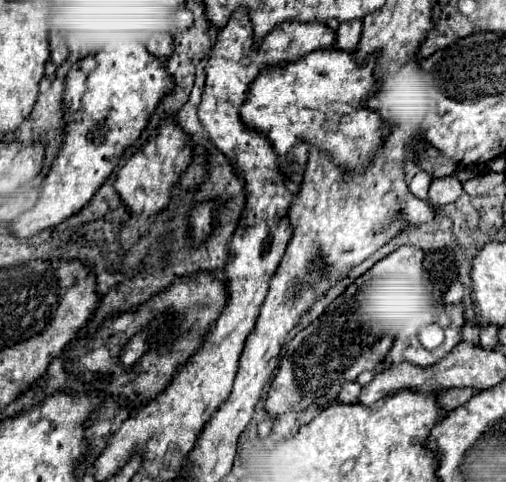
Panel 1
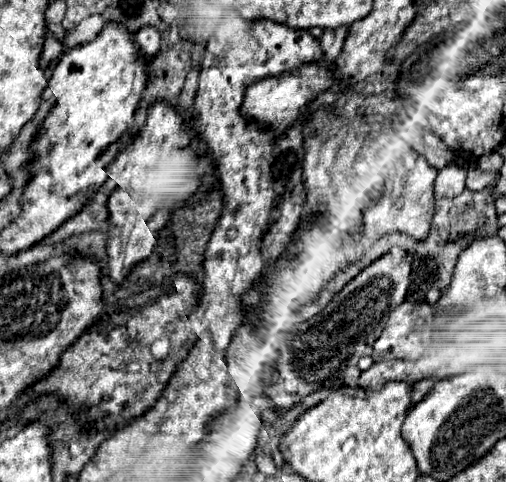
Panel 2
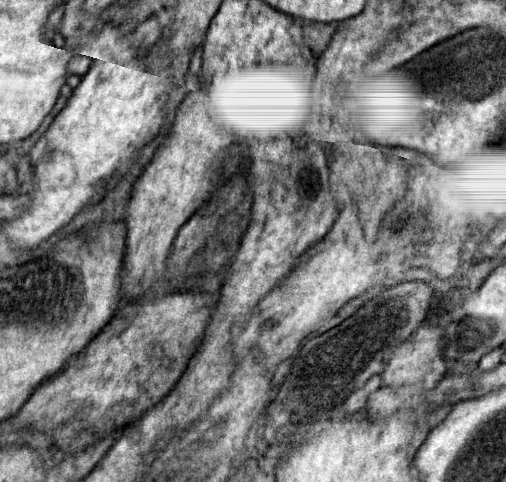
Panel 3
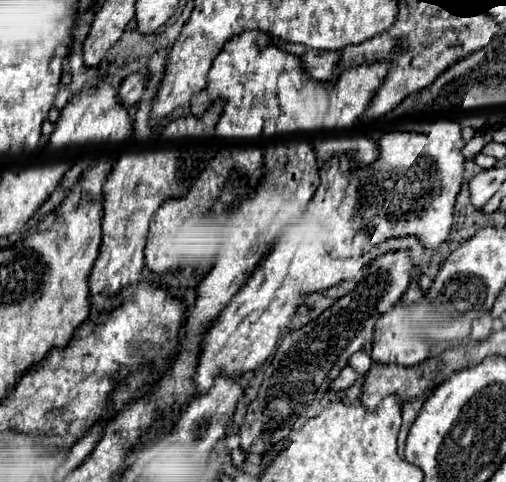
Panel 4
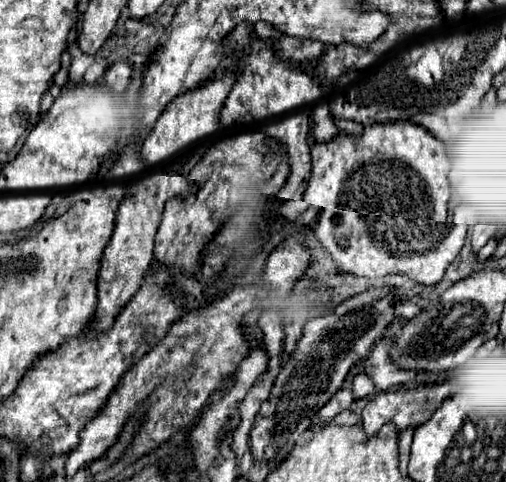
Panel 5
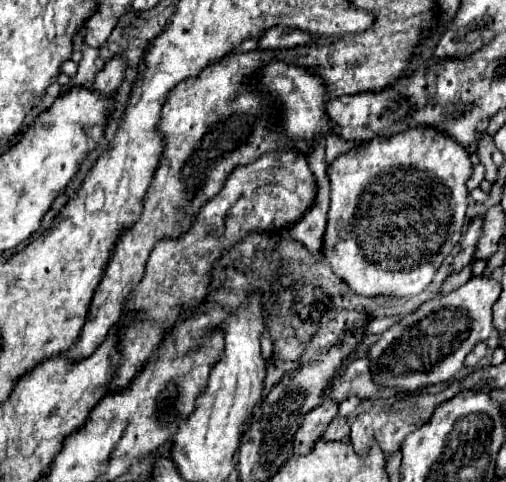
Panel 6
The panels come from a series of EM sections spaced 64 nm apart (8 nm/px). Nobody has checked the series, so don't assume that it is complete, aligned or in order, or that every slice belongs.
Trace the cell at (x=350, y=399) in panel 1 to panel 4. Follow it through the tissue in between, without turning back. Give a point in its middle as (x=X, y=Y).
(x=347, y=377)

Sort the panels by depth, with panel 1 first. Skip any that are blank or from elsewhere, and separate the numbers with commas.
1, 2, 3, 4, 5, 6

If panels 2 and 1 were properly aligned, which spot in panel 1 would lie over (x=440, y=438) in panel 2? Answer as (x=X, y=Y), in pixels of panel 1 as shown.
(x=462, y=461)

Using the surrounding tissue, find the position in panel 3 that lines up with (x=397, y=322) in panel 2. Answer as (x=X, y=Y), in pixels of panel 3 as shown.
(x=418, y=339)

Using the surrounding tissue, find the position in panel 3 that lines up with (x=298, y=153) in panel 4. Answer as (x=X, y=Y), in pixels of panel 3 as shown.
(x=320, y=176)

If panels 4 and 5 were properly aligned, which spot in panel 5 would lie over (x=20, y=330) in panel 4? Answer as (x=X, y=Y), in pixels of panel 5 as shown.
(x=33, y=315)

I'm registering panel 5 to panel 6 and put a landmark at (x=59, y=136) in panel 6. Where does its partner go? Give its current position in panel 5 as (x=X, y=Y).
(x=54, y=152)

